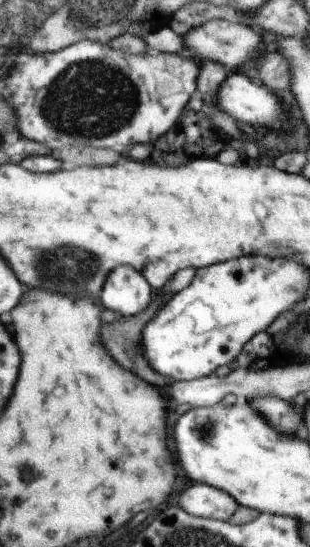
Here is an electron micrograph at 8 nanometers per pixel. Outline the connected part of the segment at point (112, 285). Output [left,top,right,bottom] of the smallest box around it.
[98,264,151,316]

